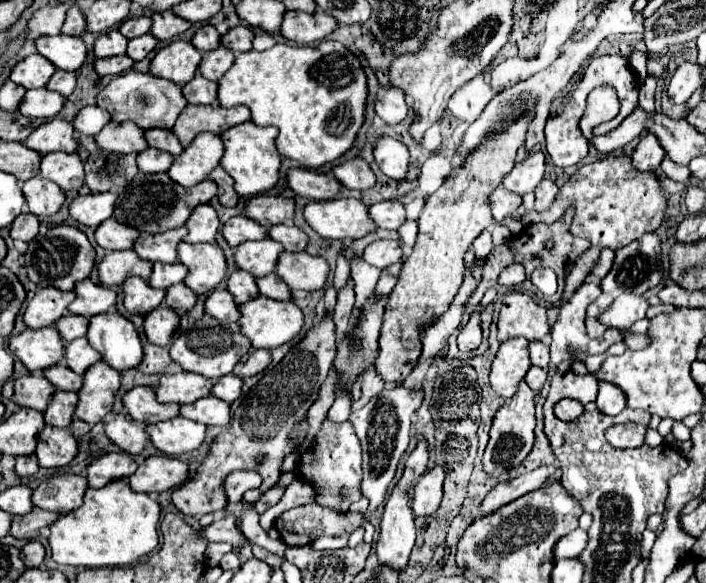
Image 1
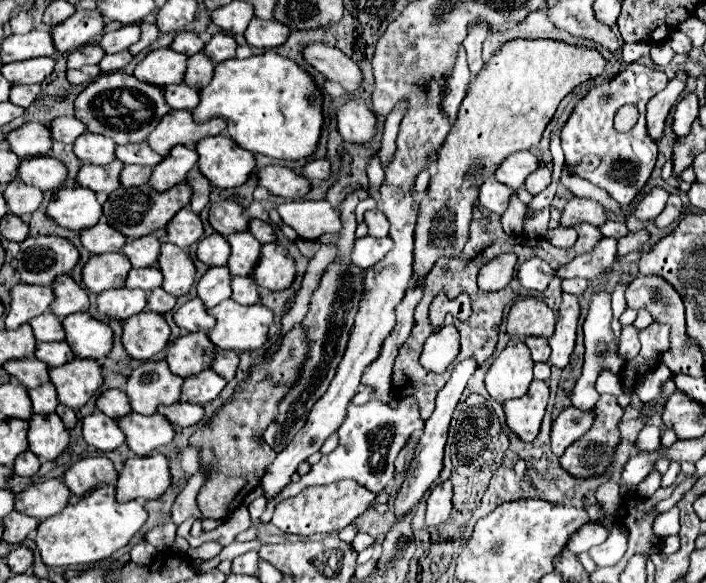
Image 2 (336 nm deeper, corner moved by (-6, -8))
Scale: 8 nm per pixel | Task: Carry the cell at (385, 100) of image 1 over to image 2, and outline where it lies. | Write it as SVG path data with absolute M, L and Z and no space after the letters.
M312 44L304 50L304 58L328 80L338 82L348 92L356 92L362 84L360 68L350 56L346 56L338 48L326 44Z

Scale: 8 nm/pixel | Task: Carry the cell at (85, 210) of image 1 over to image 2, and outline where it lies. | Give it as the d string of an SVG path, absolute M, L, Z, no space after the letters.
M60 188L52 202L48 204L48 216L54 218L60 226L70 230L84 230L98 224L102 216L102 206L96 200L96 194L88 188Z

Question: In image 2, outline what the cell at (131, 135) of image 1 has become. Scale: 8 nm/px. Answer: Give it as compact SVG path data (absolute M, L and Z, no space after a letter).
M84 132L74 144L74 154L82 162L104 166L104 164L116 160L116 142L112 142L112 138L100 136L100 134Z

